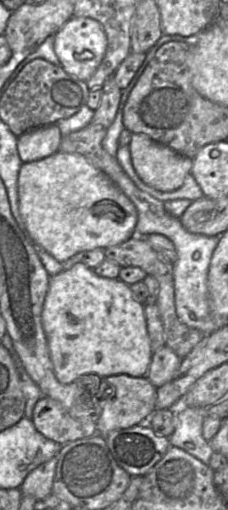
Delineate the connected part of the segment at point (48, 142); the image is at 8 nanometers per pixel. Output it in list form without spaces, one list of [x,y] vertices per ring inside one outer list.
[[[56,124],[31,129],[17,137],[17,151],[23,163],[46,158],[57,151],[61,133]]]

